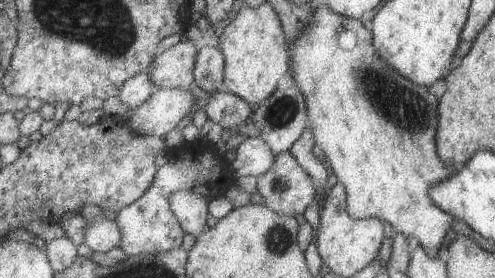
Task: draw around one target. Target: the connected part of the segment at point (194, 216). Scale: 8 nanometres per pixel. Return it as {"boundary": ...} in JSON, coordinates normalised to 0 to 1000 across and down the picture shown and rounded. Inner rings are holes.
{"boundary":[[[358,687],[349,698],[343,730],[380,842],[400,860],[418,831],[424,730],[414,701],[386,687]]]}

